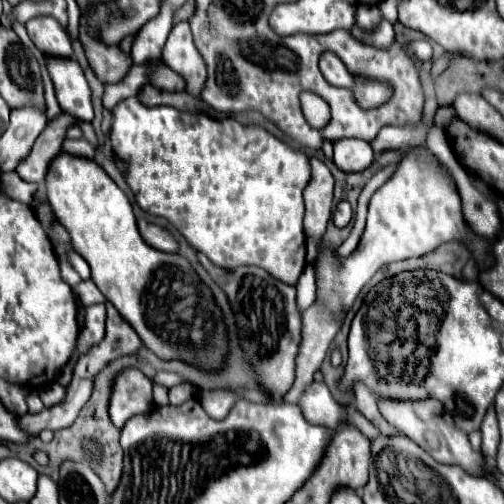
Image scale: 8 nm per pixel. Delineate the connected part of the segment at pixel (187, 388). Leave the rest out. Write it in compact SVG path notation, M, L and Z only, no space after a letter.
M181 383L181 385L175 385L169 389L169 401L171 405L181 405L185 403L187 399L191 399L195 393L195 387L191 387L189 383Z

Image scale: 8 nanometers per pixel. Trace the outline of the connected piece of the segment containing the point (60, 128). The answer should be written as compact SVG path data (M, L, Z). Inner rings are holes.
M61 113L57 117L53 117L47 127L43 129L43 133L37 137L37 141L33 143L33 149L31 153L19 161L17 165L17 173L21 179L25 181L33 181L33 183L41 183L45 173L47 173L47 167L51 163L51 159L61 151L61 145L67 137L67 129L69 127L81 127L83 129L83 135L87 141L93 143L93 147L97 147L97 137L95 137L95 131L91 127L89 121L81 121L69 113Z

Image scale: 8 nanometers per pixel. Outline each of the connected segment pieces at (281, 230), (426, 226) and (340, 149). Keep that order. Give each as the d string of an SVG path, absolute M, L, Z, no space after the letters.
M137 97L123 99L113 107L111 145L117 159L125 165L125 181L143 211L173 223L191 247L205 253L223 269L257 265L275 279L297 285L307 253L307 237L303 231L303 187L311 177L311 169L305 153L293 151L287 143L279 141L259 125L241 125L235 119L217 121L207 115L179 111L171 105L145 107Z
M419 147L397 165L391 179L383 183L371 197L364 233L351 255L339 259L335 249L323 247L321 243L317 245L317 259L313 263L317 279L317 303L323 305L333 317L339 317L343 321L347 311L353 307L359 291L383 265L425 255L439 243L451 239L467 241L479 269L493 263L489 255L489 243L475 237L471 239L465 231L457 189L431 163L427 149Z
M339 139L333 143L333 149L333 161L341 171L363 171L373 161L371 145L361 139Z

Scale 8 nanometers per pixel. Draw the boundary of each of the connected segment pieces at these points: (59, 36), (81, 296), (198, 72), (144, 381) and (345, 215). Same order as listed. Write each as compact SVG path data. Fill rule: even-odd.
M41 15L41 17L29 19L25 27L31 41L37 45L39 51L51 53L51 55L55 53L57 57L69 57L73 53L71 39L67 37L67 33L63 31L57 19L49 15Z
M91 279L89 281L81 281L73 291L75 291L75 295L77 295L81 305L95 305L95 303L105 303L107 301L105 295L97 289L97 285L91 283Z
M181 21L171 29L169 39L163 47L161 59L167 67L181 73L187 79L187 83L193 85L193 89L187 89L187 91L191 91L191 95L201 93L207 71L205 71L205 63L203 63L201 55L195 51L195 45L191 39L191 29L189 29L187 21Z
M137 367L121 369L111 383L109 397L109 419L121 429L123 423L137 413L143 413L153 407L151 397L151 379Z
M341 201L333 213L333 221L337 227L345 227L351 219L351 205L347 201Z

